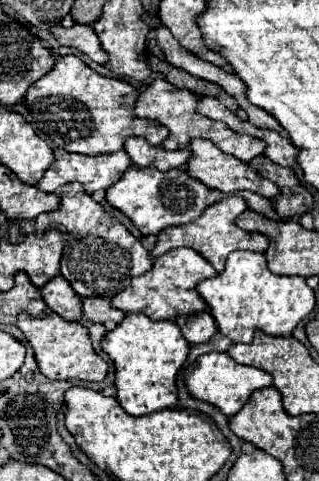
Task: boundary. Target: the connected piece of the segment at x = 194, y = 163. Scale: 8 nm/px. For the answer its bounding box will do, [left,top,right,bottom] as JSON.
[187,138,279,198]

